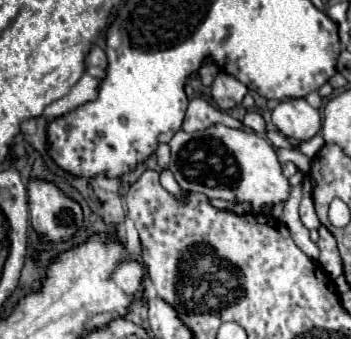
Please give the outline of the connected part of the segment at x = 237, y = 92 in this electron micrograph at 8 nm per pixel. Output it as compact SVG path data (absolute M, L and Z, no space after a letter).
M219 72L217 78L213 80L213 86L211 86L213 102L221 110L231 110L231 108L239 106L247 92L249 92L247 86L243 86L237 78L233 78L225 72Z

